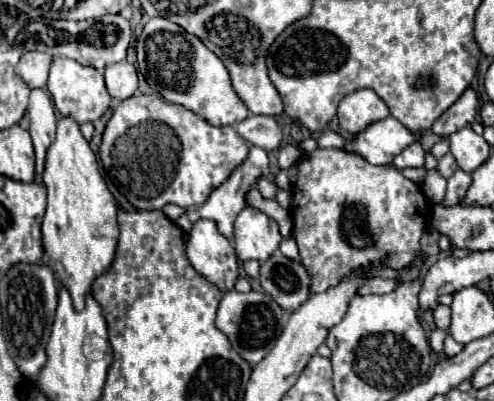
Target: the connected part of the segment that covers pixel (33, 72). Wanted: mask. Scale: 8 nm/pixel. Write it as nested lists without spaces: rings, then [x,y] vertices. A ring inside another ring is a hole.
[[[30,51],[20,57],[20,63],[16,65],[16,73],[20,79],[32,89],[32,87],[44,87],[48,79],[48,69],[50,69],[52,57],[40,51]]]

